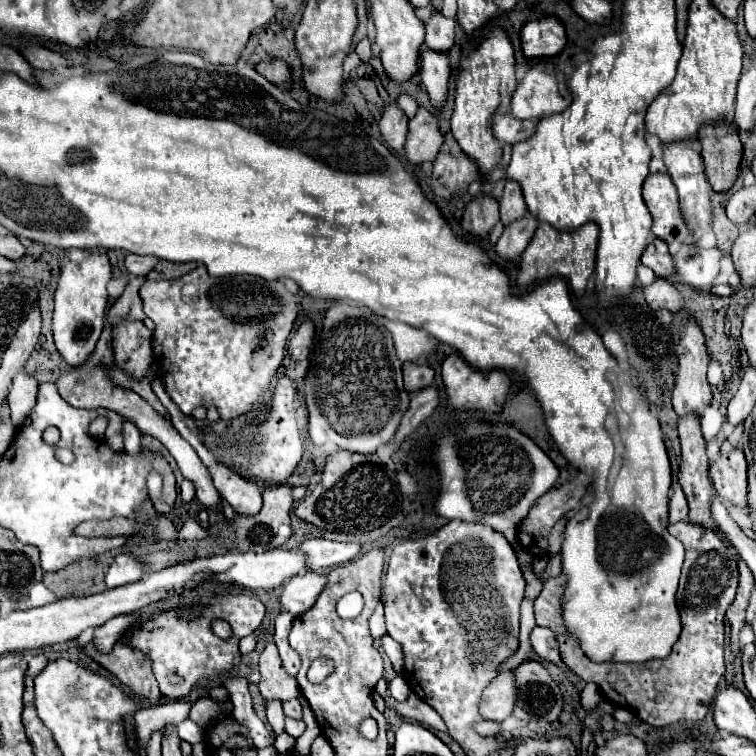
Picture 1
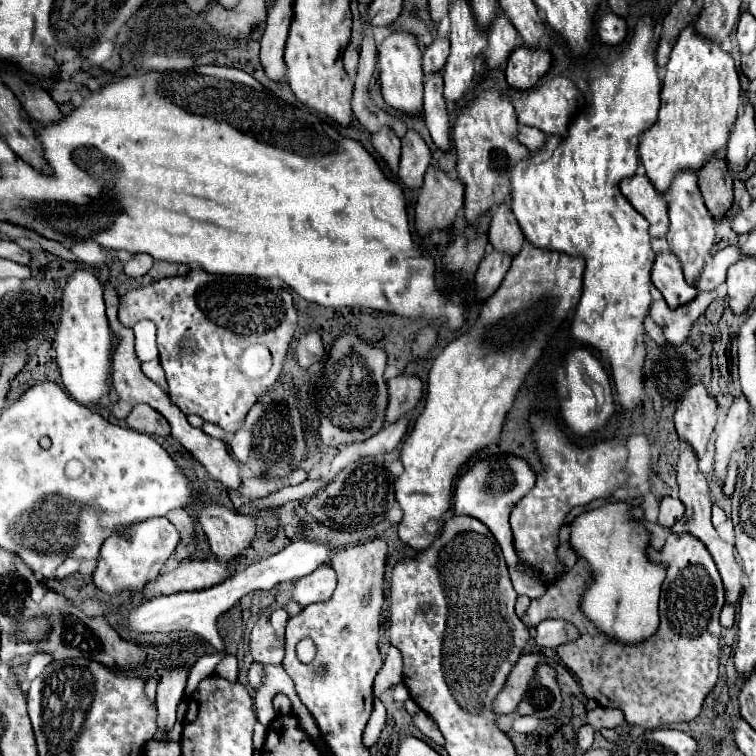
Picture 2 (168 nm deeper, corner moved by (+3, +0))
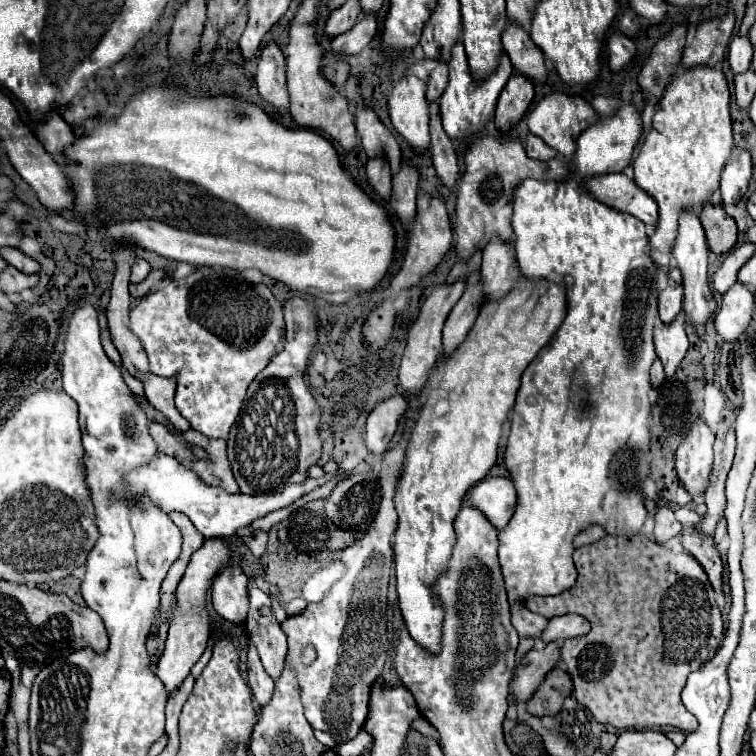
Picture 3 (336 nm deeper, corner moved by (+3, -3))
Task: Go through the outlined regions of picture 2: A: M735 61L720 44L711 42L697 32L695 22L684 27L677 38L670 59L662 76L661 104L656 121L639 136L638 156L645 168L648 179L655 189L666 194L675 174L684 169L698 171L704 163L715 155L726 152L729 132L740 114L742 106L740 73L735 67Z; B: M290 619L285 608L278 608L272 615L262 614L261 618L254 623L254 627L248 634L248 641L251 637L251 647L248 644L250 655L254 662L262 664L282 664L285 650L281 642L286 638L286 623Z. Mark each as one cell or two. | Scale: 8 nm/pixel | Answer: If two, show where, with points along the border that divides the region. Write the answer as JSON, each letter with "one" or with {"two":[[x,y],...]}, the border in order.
{"A":"one","B":{"two":[[270,616],[269,621],[275,637],[281,641]]}}

